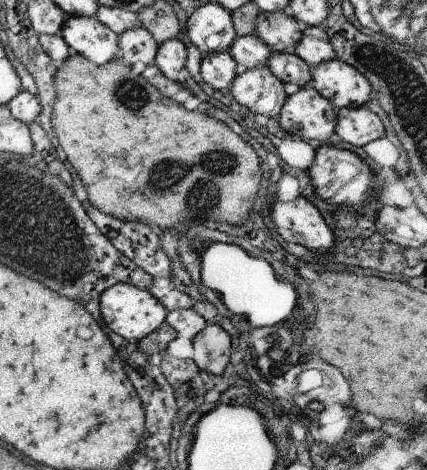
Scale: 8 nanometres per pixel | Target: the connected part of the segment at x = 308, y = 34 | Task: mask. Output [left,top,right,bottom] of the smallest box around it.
[295,26,335,68]

